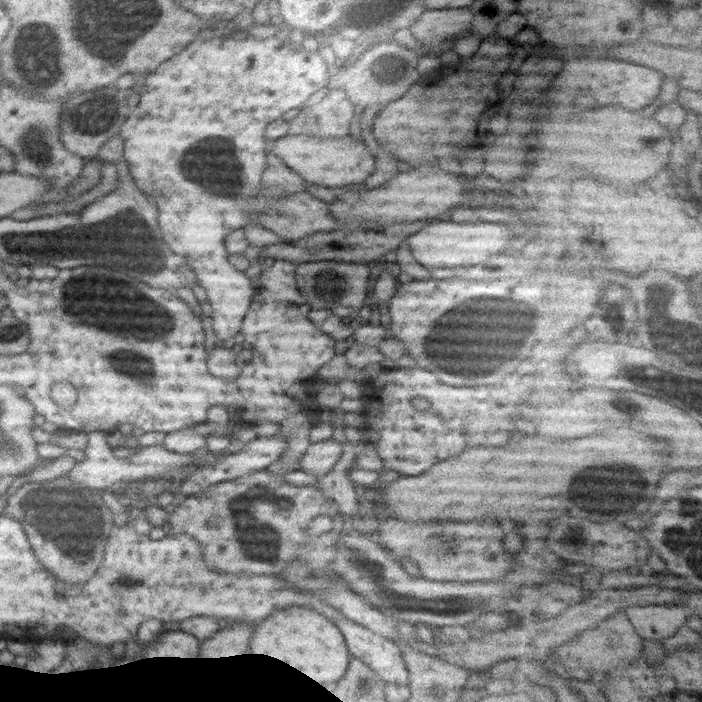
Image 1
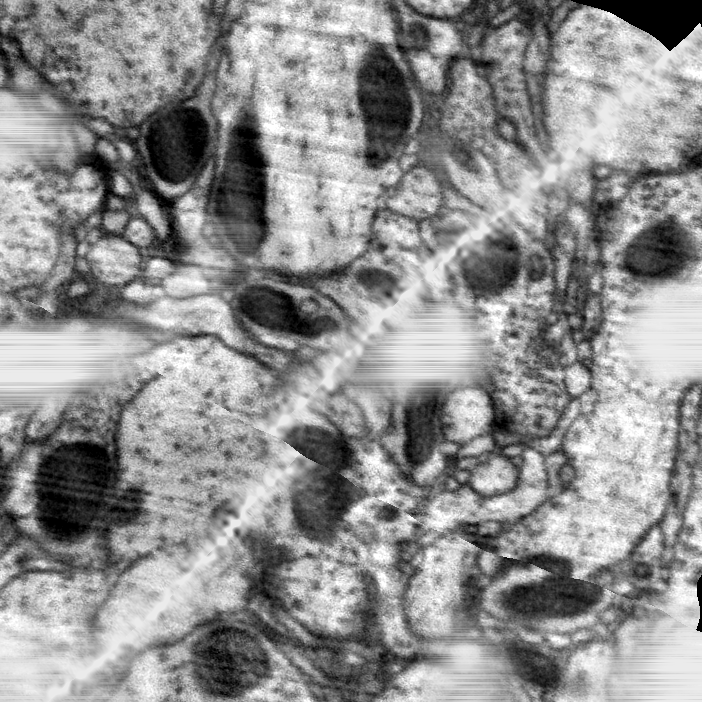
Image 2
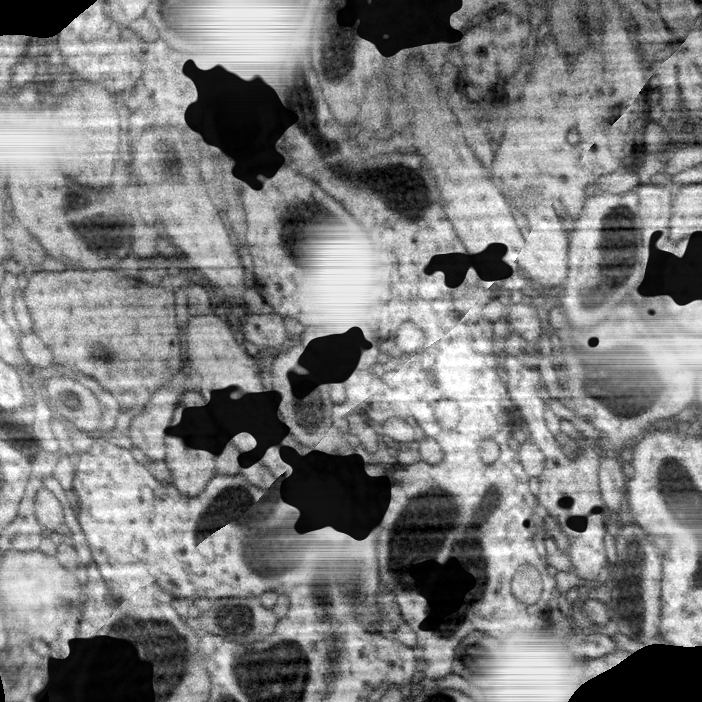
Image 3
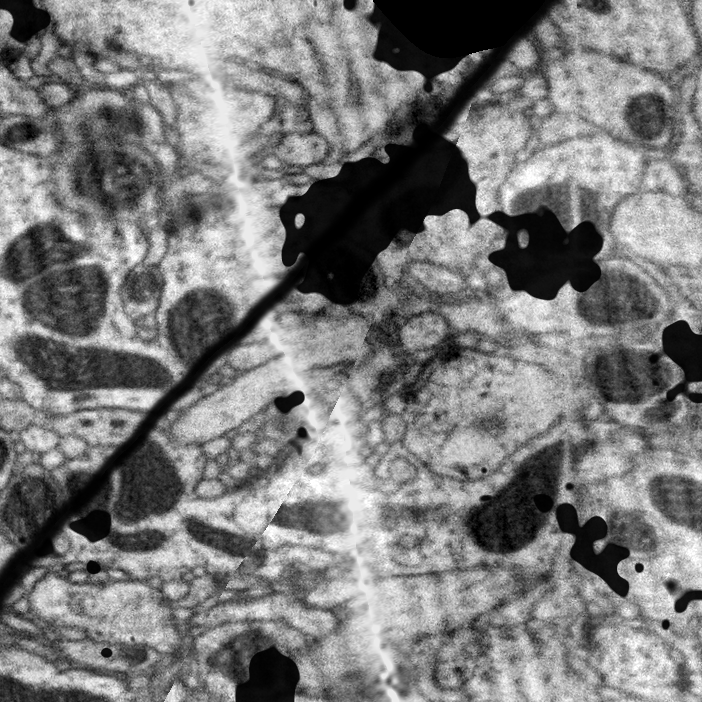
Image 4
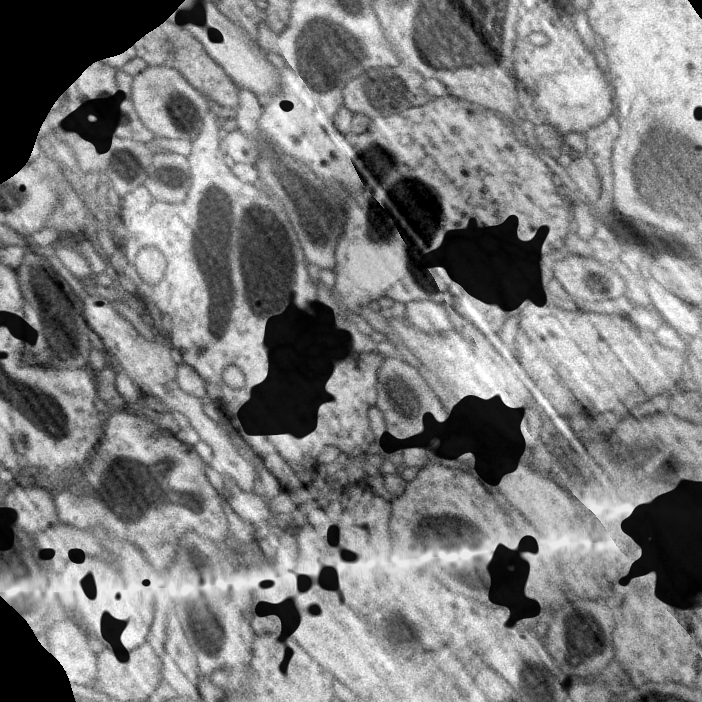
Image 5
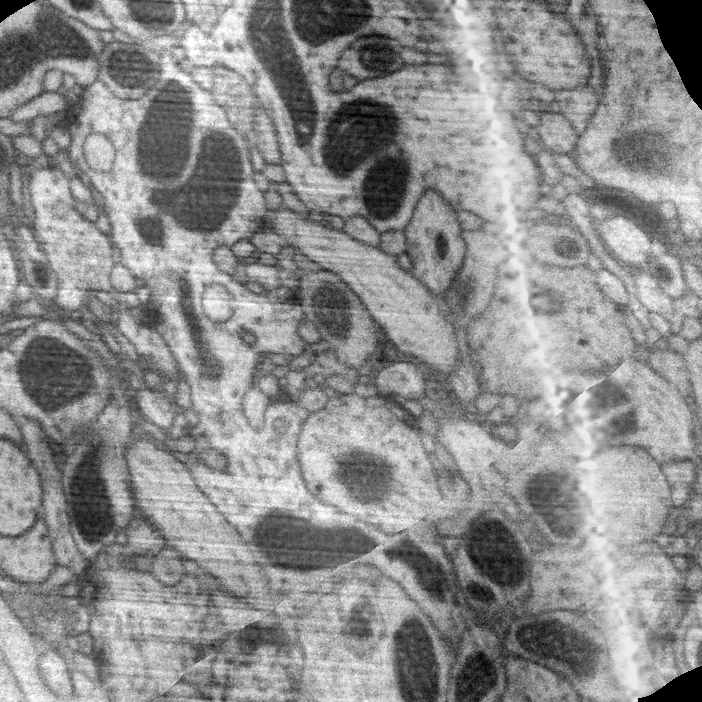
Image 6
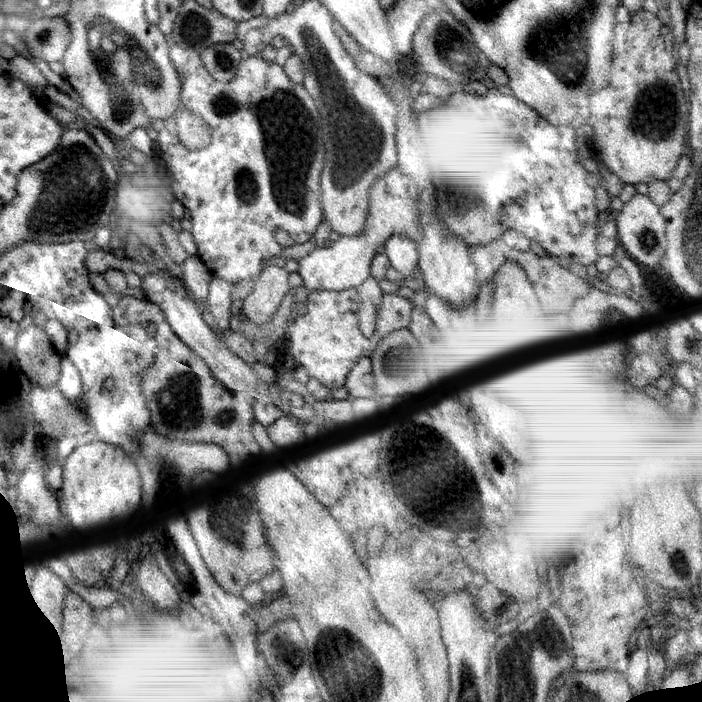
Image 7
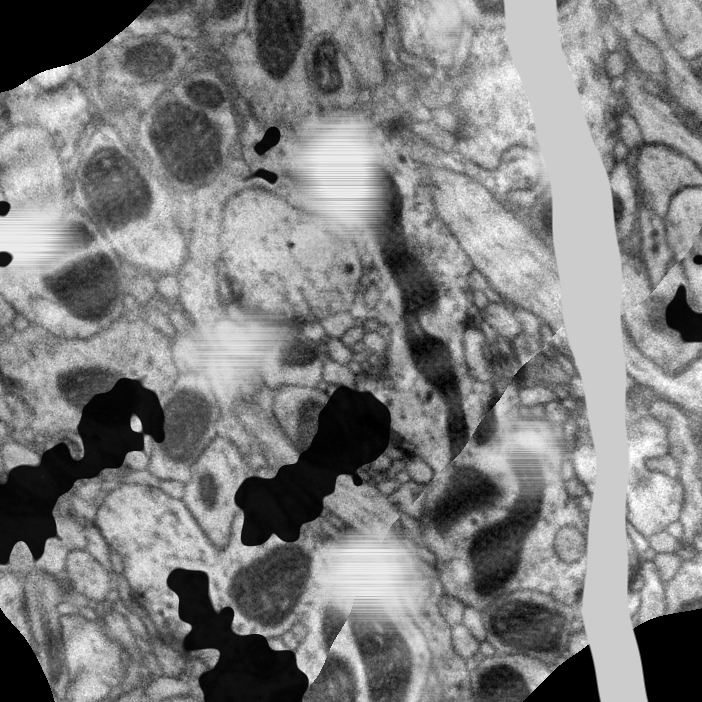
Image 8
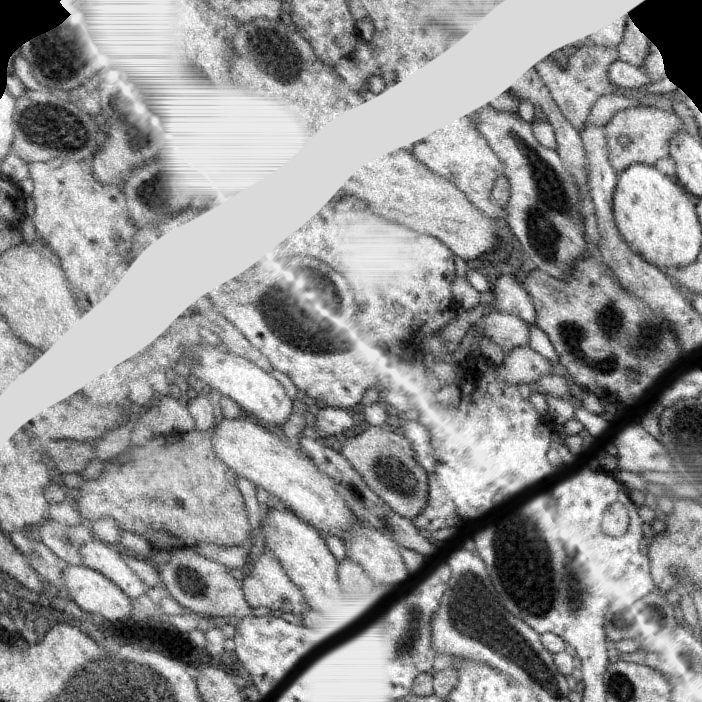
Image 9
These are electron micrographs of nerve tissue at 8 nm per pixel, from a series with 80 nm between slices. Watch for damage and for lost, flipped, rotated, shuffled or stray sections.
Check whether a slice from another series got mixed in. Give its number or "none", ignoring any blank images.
2

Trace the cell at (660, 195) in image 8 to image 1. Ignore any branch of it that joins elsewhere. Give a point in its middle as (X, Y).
(359, 699)

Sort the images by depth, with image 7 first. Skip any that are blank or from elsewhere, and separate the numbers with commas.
7, 1, 9, 5, 3, 6, 4, 8

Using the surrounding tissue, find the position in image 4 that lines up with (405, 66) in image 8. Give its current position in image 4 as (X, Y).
(597, 618)

